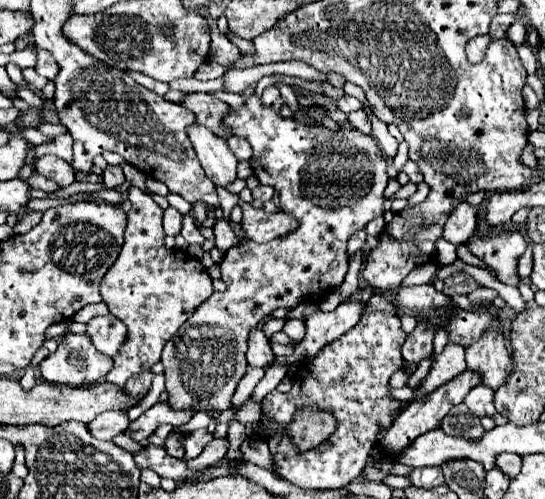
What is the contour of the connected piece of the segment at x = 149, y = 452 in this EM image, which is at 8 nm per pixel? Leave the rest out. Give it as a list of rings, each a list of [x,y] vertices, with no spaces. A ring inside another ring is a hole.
[[[148,445],[142,453],[136,453],[136,465],[140,469],[152,469],[156,471],[160,477],[168,477],[174,481],[182,481],[182,479],[196,479],[202,475],[202,471],[190,471],[188,469],[188,459],[176,459],[172,455],[166,453],[166,449],[156,447],[156,445]]]

